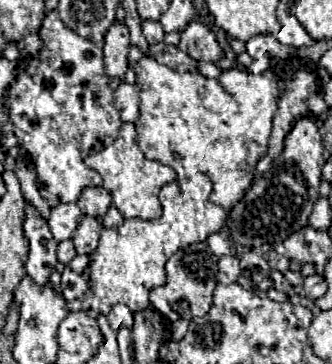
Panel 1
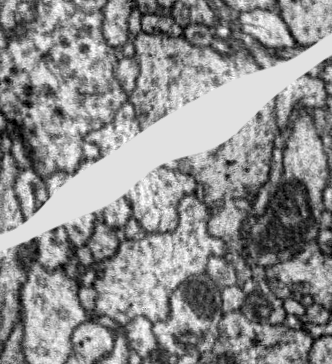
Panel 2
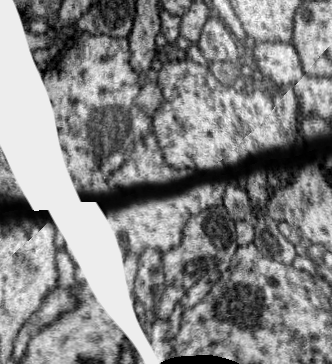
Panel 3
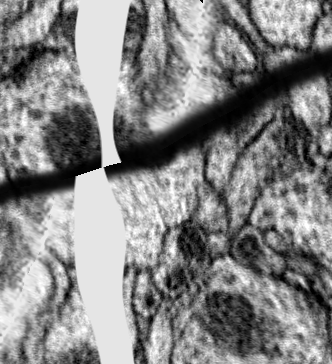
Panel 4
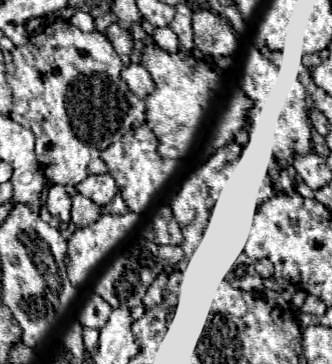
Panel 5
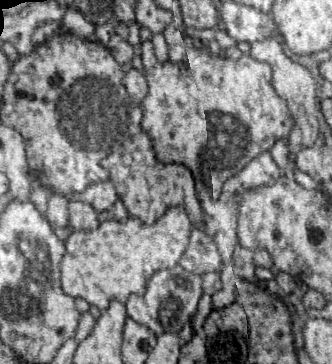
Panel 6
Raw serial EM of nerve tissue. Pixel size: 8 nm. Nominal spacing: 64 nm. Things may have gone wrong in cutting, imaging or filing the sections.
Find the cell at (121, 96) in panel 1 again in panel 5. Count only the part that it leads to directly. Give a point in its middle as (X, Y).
(136, 77)

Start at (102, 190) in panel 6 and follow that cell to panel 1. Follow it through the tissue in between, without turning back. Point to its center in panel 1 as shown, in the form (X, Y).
(95, 202)

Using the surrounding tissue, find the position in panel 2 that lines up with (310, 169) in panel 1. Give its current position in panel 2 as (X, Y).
(313, 197)

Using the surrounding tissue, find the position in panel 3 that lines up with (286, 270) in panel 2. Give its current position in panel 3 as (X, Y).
(292, 212)

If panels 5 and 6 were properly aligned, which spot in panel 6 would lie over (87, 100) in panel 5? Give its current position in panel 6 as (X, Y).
(85, 109)

